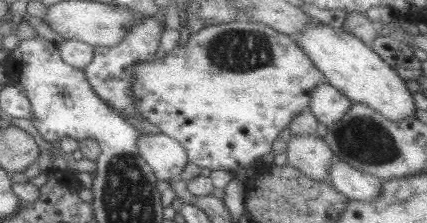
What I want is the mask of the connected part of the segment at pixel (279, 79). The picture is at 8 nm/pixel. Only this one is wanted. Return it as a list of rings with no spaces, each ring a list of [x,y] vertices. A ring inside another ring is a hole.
[[[242,18],[228,23],[204,25],[200,30],[189,35],[188,43],[176,46],[162,58],[143,61],[133,70],[136,73],[136,76],[133,77],[133,94],[137,111],[145,119],[148,119],[150,124],[157,126],[159,132],[178,140],[184,148],[188,149],[190,163],[198,168],[204,167],[211,171],[222,169],[222,171],[230,173],[246,166],[250,166],[253,169],[257,165],[257,159],[265,160],[268,158],[274,139],[278,137],[282,129],[288,128],[293,115],[299,114],[304,108],[308,110],[307,103],[310,99],[310,92],[318,84],[326,82],[323,73],[316,69],[310,58],[306,57],[306,54],[296,45],[293,36],[278,33],[264,24],[248,22]]]

